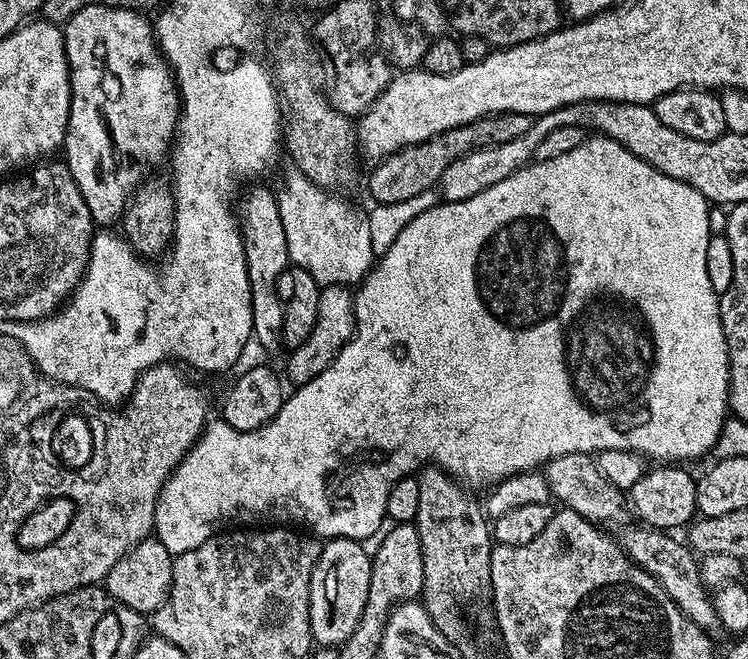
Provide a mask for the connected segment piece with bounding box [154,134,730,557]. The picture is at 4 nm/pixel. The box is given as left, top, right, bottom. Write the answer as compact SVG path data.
M599 134L589 135L577 148L562 154L558 158L536 160L529 163L514 174L510 174L510 178L502 178L502 182L494 182L494 186L482 190L482 194L474 194L474 198L466 198L462 202L436 203L430 210L418 214L418 218L414 218L414 222L410 222L410 226L406 226L406 230L402 230L402 234L398 234L398 238L394 238L390 250L386 250L386 254L373 263L372 271L364 277L362 283L355 289L356 333L354 333L350 342L346 342L346 346L342 346L342 350L336 355L334 362L330 362L330 366L326 366L326 370L322 370L322 374L318 374L318 378L299 385L293 391L296 393L293 396L291 393L285 399L274 419L263 424L258 430L239 432L231 428L222 418L213 419L205 424L204 433L196 439L195 446L185 454L180 465L172 473L172 477L162 486L160 497L154 510L155 539L160 540L162 546L166 546L166 550L171 552L173 557L178 557L186 550L194 550L194 546L202 546L202 542L206 542L210 537L217 535L217 533L227 529L229 526L255 525L257 523L257 521L255 522L256 516L260 519L260 522L287 521L284 519L288 516L289 504L292 507L293 514L298 519L304 520L305 526L308 527L305 529L309 533L315 534L320 538L345 536L351 540L364 542L367 541L370 534L381 531L382 526L380 526L380 523L385 523L384 507L386 506L386 494L390 494L390 486L394 486L394 482L398 482L404 476L419 473L420 469L429 462L435 467L443 468L445 472L455 476L457 480L465 485L476 489L482 487L483 484L485 486L499 484L500 481L510 478L519 472L531 472L539 469L547 464L553 456L574 454L575 452L589 454L597 454L608 450L637 452L644 458L653 456L656 459L653 461L656 462L688 462L684 460L694 459L696 452L700 456L706 454L708 456L717 442L719 442L719 434L726 419L725 413L729 411L728 375L730 374L728 366L728 335L722 330L720 297L714 290L714 286L710 286L710 277L706 274L706 246L710 242L712 235L714 235L714 228L712 228L711 218L708 217L708 211L710 211L710 205L707 198L702 194L698 194L698 190L694 190L694 186L683 184L666 174L656 171L646 162L642 162L642 158L630 154L630 150L626 150L618 142L611 140L609 136L601 136Z

